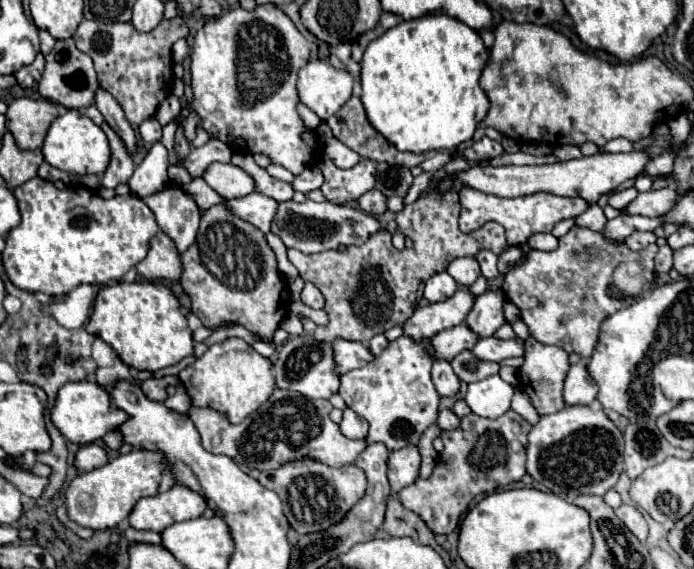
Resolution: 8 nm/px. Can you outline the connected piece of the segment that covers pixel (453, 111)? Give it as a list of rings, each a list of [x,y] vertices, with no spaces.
[[[438,14],[424,16],[416,20],[400,22],[390,28],[378,40],[372,40],[362,56],[362,104],[368,122],[378,130],[392,146],[402,152],[424,154],[432,150],[452,150],[458,144],[474,136],[476,126],[486,116],[490,104],[488,96],[480,88],[480,72],[488,60],[488,50],[482,44],[476,30],[468,28],[464,22]]]

